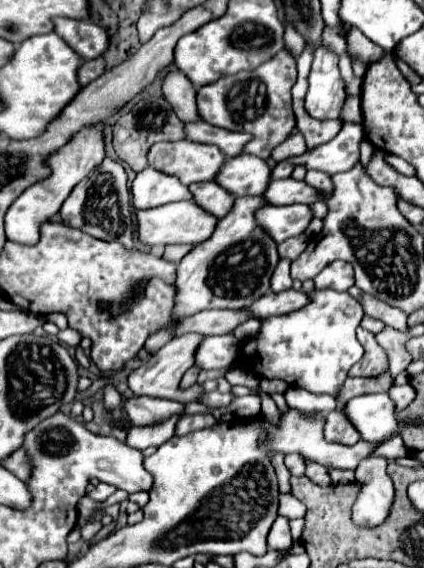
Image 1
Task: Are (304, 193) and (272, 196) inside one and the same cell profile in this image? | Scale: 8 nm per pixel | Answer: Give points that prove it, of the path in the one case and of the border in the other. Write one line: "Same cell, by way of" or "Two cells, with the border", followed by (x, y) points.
Same cell, by way of (294, 196)

